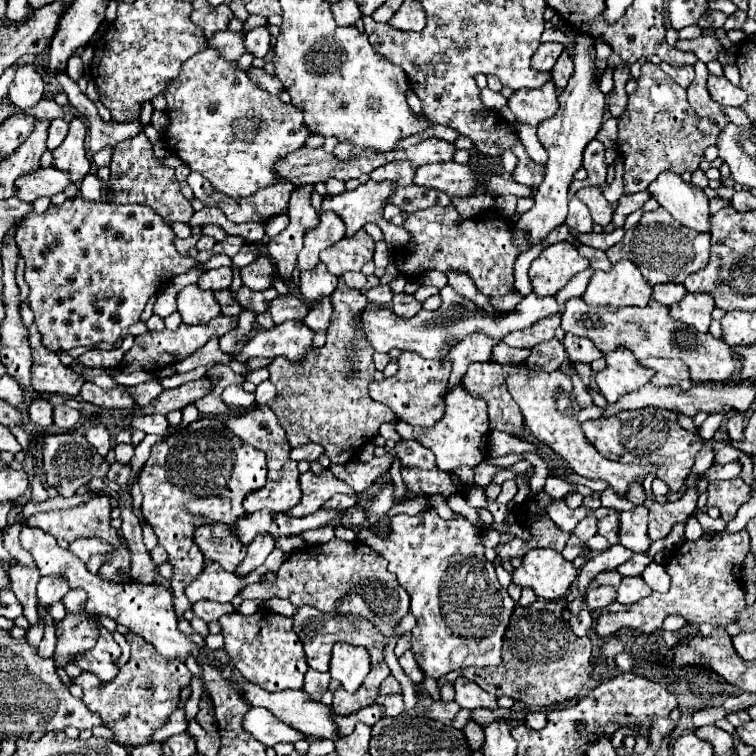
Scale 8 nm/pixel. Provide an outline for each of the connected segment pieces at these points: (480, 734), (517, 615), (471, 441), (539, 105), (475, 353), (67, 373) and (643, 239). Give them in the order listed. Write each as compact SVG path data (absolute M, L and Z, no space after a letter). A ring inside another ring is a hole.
M468 721L468 725L462 729L472 751L480 751L484 747L484 727L476 721Z
M540 597L528 607L518 605L504 635L502 663L498 667L476 669L474 673L466 669L466 675L494 695L508 695L526 705L544 707L576 697L592 675L592 643L574 635L562 617L562 609L558 599L548 601Z
M456 387L452 395L446 395L444 401L444 417L436 421L434 427L412 427L406 421L394 423L396 433L402 439L414 439L428 447L436 455L436 465L446 471L454 471L460 465L476 467L486 459L486 447L488 447L488 411L486 403L482 399L476 399L464 391L464 387Z
M552 81L538 89L518 89L508 99L508 107L520 123L538 127L544 119L550 119L558 111L558 95Z
M468 335L468 339L462 339L444 359L444 363L448 363L452 367L450 385L448 385L446 393L450 393L456 385L460 385L470 363L488 361L494 345L496 343L492 343L492 339L484 339L484 335Z
M36 323L30 325L30 343L32 343L32 389L38 393L58 393L66 397L76 397L84 379L72 369L62 365L60 355L42 345L42 335Z
M662 207L656 211L644 213L640 223L626 231L622 243L616 243L608 249L608 259L612 263L620 259L630 259L646 277L650 285L656 283L682 283L690 273L702 269L710 257L710 233L684 231L680 223L668 215Z

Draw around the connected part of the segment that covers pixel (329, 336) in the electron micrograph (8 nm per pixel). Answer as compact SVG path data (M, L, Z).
M338 283L336 291L332 293L332 327L326 333L326 345L318 351L310 351L308 359L304 363L288 363L284 357L276 357L270 365L270 381L278 389L278 397L274 403L270 403L270 409L276 413L278 423L284 427L286 437L292 447L300 447L304 443L318 443L324 447L324 453L330 457L332 463L350 463L366 443L370 443L376 435L382 423L394 423L396 413L378 401L374 401L368 393L370 383L374 381L374 361L372 361L372 345L366 339L366 333L362 329L360 315L364 313L368 305L368 299L350 287L344 287L344 283Z

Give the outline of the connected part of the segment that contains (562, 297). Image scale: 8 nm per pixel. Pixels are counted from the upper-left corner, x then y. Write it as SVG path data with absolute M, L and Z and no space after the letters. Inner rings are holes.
M588 267L588 269L584 269L580 275L574 275L570 281L568 281L568 287L564 287L564 289L560 289L558 293L556 293L556 297L558 297L558 303L560 303L560 307L564 309L564 303L570 299L570 297L582 297L582 293L586 291L586 285L588 285L588 279L592 277L592 269Z

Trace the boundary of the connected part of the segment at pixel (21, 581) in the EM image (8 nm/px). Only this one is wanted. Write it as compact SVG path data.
M10 565L10 579L12 579L12 591L24 607L24 617L32 623L36 623L36 581L40 579L38 567L24 567L24 565Z

